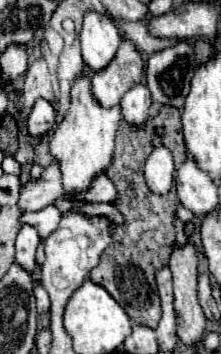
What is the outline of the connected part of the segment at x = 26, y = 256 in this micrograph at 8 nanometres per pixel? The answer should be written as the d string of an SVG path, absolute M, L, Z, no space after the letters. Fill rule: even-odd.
M25 224L19 230L17 236L17 264L27 270L29 274L33 274L37 270L37 262L35 262L35 252L37 252L37 244L39 244L39 236L35 232L35 228L31 228L29 224Z

